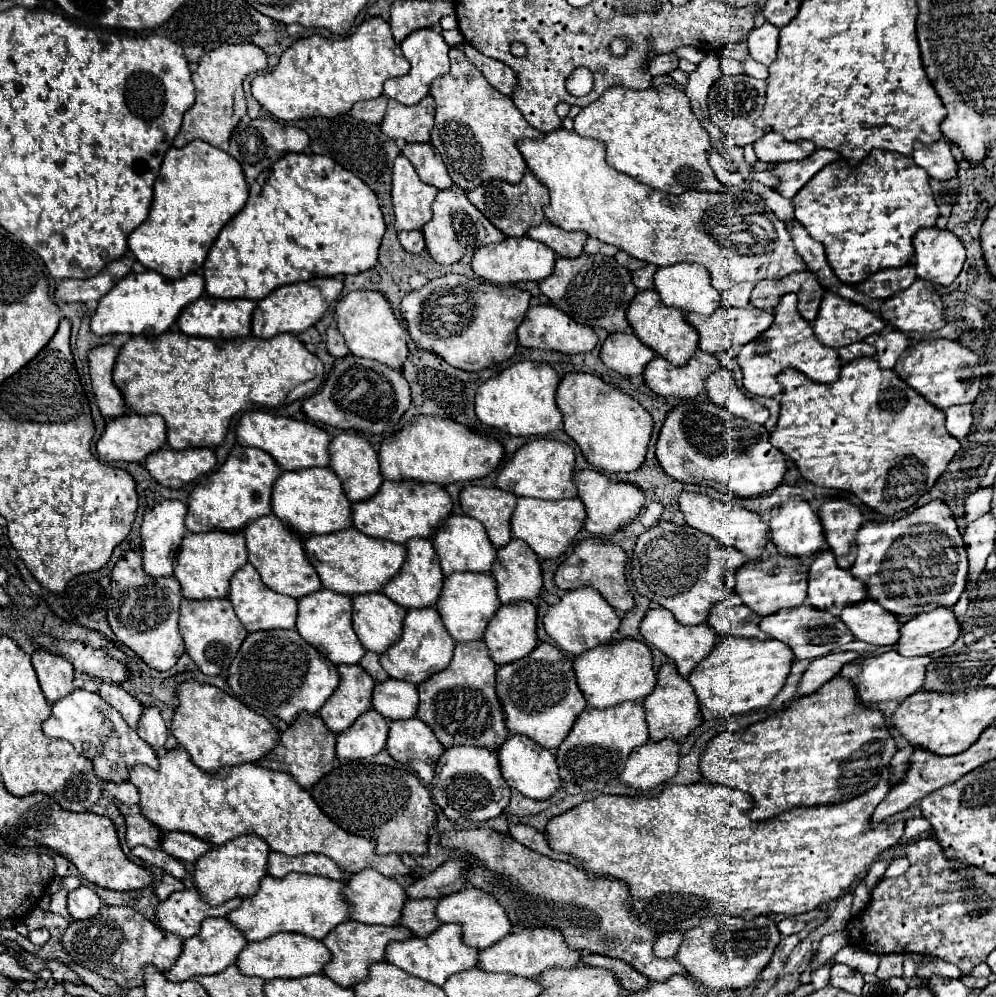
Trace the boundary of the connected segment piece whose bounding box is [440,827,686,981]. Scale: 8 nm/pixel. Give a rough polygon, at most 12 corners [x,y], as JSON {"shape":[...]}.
{"shape":[[486,827],[440,845],[480,865],[468,881],[514,925],[556,927],[570,947],[650,981],[686,973],[654,955],[624,881],[592,881]]}

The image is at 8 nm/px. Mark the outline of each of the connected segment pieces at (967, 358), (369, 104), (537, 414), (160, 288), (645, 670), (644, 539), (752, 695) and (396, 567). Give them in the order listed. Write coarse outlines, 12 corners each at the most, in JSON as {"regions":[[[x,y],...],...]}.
{"regions":[[[958,341],[914,343],[896,373],[934,407],[972,403],[978,357]],[[388,97],[358,101],[350,115],[358,121],[382,123]],[[518,361],[478,387],[476,417],[510,435],[562,425],[560,375]],[[130,273],[100,299],[98,337],[156,337],[204,295],[204,277]],[[622,639],[574,661],[590,707],[642,701],[652,651]],[[688,525],[638,535],[630,575],[682,625],[732,597],[744,553]],[[724,637],[688,677],[710,721],[766,707],[790,673],[774,639]],[[354,527],[304,547],[322,585],[348,597],[382,591],[404,545]]]}

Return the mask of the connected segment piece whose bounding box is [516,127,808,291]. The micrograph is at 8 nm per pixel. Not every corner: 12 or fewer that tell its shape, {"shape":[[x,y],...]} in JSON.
{"shape":[[564,127],[518,141],[546,219],[712,287],[808,265],[764,199],[670,195]]}

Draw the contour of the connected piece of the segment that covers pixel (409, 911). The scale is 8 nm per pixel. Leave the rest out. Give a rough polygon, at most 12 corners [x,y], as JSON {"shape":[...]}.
{"shape":[[408,899],[400,923],[416,937],[442,925],[438,899]]}

